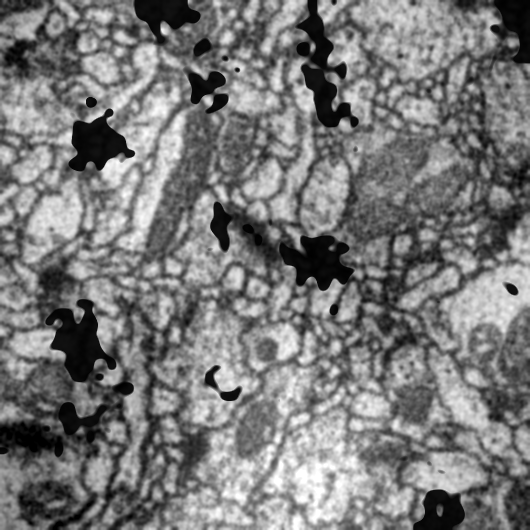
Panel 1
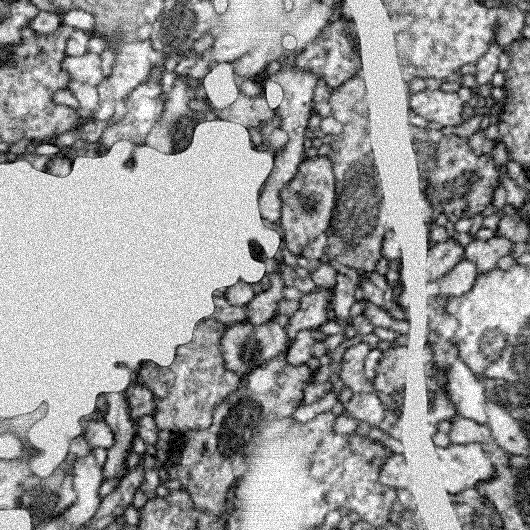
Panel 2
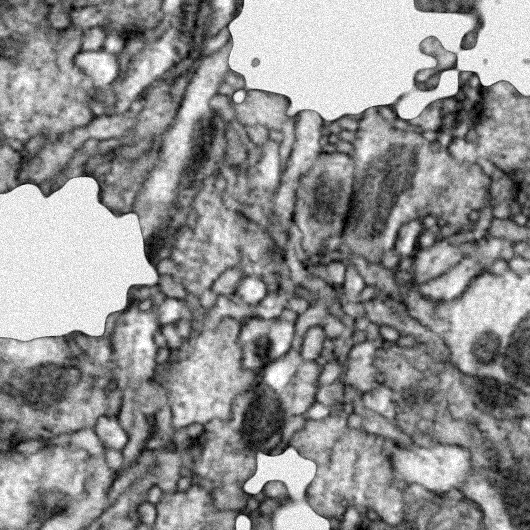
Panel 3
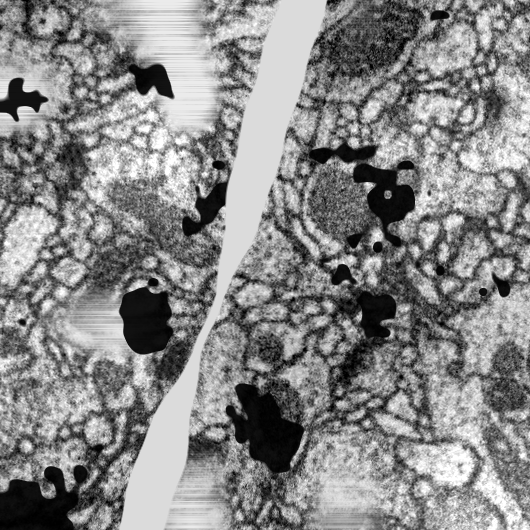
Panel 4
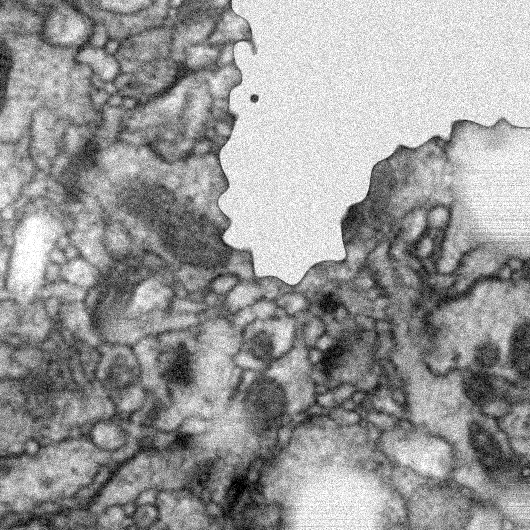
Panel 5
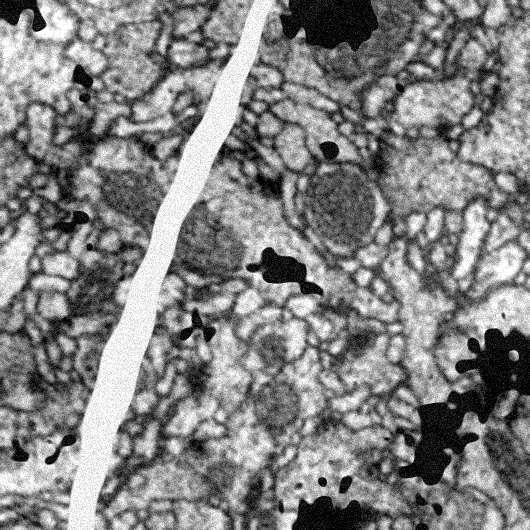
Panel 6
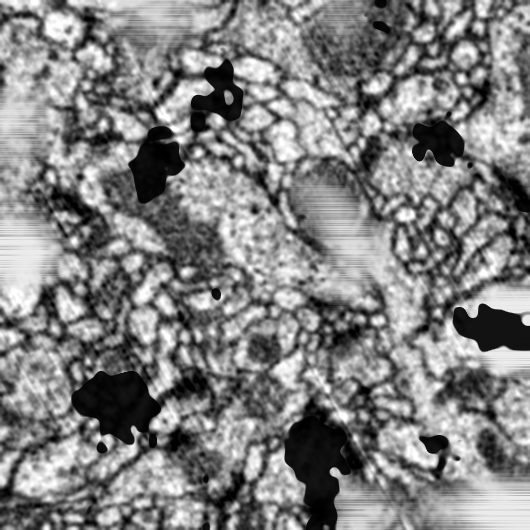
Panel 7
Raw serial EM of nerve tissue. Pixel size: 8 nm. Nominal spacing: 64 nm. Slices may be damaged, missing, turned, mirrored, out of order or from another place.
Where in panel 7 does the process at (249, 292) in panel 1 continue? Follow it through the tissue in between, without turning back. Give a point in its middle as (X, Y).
(242, 299)

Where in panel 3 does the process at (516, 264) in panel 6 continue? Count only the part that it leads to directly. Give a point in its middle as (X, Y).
(452, 286)

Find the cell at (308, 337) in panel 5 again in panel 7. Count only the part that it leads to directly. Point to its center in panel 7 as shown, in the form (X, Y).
(311, 321)

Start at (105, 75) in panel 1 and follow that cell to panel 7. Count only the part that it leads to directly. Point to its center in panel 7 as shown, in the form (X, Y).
(91, 55)

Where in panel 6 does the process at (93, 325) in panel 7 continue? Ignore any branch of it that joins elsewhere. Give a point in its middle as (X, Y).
(92, 325)

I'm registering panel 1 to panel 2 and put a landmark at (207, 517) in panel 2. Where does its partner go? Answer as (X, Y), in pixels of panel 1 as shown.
(231, 512)

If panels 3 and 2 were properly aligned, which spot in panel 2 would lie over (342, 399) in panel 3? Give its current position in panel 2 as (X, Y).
(331, 401)

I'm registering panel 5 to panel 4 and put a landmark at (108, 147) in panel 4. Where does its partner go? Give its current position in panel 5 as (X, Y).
(126, 152)

